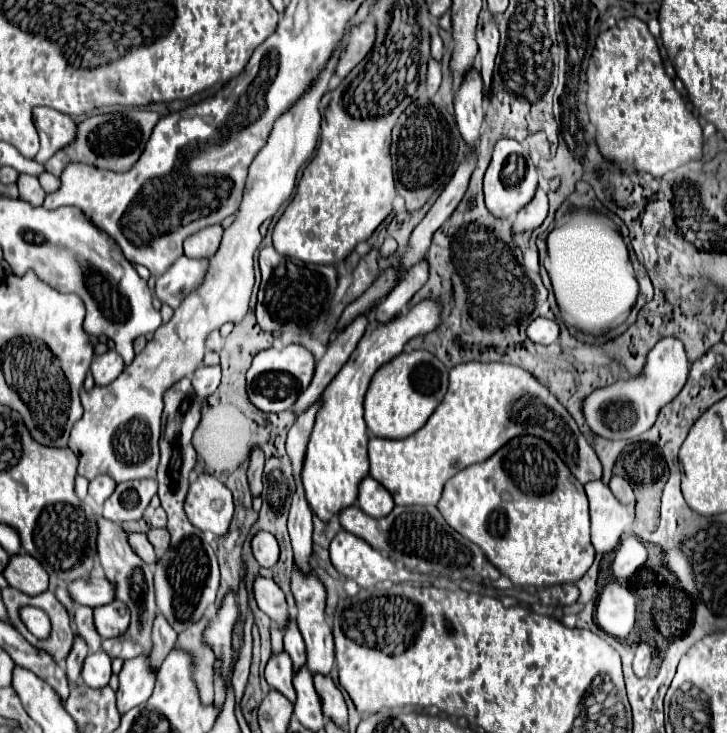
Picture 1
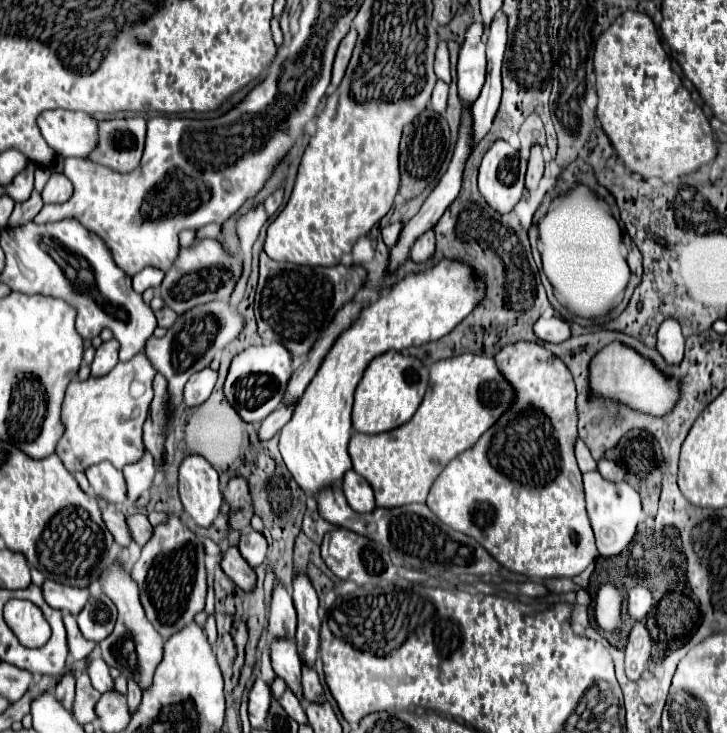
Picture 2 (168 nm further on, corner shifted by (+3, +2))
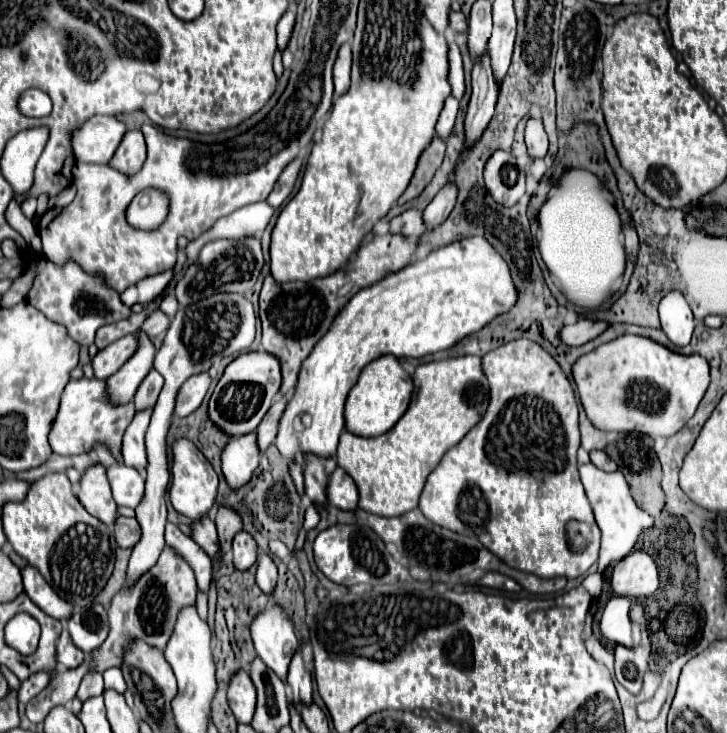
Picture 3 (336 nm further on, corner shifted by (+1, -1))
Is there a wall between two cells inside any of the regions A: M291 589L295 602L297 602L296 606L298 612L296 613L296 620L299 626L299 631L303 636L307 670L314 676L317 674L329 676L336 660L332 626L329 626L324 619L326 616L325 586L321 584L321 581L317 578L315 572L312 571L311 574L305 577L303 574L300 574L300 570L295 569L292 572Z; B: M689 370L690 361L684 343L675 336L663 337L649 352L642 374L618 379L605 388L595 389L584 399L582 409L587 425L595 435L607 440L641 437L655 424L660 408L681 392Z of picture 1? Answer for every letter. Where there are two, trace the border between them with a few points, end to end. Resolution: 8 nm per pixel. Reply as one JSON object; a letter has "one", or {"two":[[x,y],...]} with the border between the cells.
{"A":"one","B":"one"}

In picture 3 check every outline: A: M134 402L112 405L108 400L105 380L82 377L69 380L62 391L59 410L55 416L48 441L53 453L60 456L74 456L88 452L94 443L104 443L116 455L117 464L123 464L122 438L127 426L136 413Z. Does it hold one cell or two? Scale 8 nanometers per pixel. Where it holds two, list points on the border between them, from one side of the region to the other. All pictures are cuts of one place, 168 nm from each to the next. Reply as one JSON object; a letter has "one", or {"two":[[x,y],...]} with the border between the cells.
{"A":"one"}

